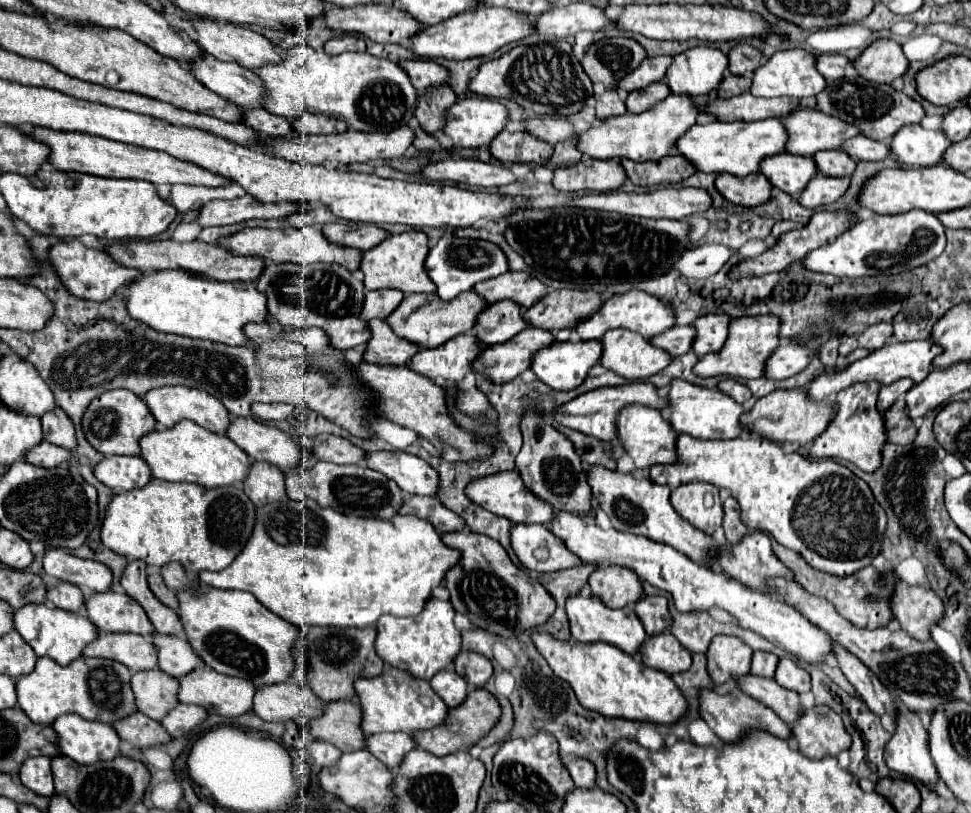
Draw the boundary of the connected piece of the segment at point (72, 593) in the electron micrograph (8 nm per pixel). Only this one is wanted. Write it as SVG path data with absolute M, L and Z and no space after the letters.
M59 582L57 586L47 586L47 600L53 602L57 608L77 612L83 608L83 594L75 584Z

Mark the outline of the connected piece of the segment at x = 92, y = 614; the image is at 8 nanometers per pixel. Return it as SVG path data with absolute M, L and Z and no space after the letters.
M97 592L85 598L87 618L99 632L135 632L149 636L153 626L145 610L125 592Z

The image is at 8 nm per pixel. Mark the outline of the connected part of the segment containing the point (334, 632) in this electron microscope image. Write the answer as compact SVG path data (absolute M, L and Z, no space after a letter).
M311 626L301 628L299 642L295 644L295 658L297 658L297 670L293 672L293 678L309 688L317 698L323 702L331 700L343 700L353 698L355 678L373 678L381 674L383 660L375 652L375 628L335 628L335 626Z

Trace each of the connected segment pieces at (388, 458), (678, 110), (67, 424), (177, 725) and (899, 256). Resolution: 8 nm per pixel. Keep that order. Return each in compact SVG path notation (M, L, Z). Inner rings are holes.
M369 452L365 466L391 478L409 496L435 496L439 476L419 456L407 452Z
M669 96L661 100L657 106L641 112L641 114L621 114L621 116L609 116L605 120L599 120L601 124L591 126L577 134L577 150L583 152L589 158L601 158L601 160L613 160L627 156L635 162L645 162L645 160L659 160L667 154L673 152L675 138L679 134L685 134L689 126L695 124L699 110L697 106L689 100L689 96Z
M55 406L51 412L41 416L41 428L43 428L43 440L67 450L75 448L73 422L67 418L67 414L59 406Z
M181 704L171 708L163 720L161 726L167 730L167 734L171 738L179 738L183 734L187 734L189 730L193 730L195 726L199 726L203 720L207 718L207 712L199 706L191 706L191 704Z
M909 210L901 214L873 214L867 220L855 222L849 230L839 234L835 242L829 242L813 252L809 252L803 258L805 270L811 272L821 272L821 274L833 274L833 276L847 276L847 278L859 278L859 276L869 276L869 274L899 274L913 270L917 266L927 264L931 258L937 258L945 248L945 228L943 224L935 218L935 214L929 214L925 210Z

